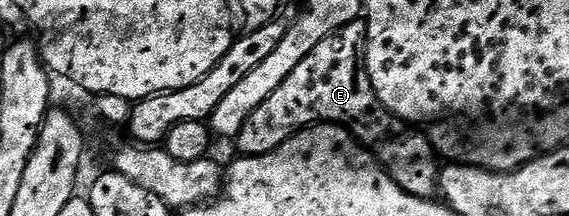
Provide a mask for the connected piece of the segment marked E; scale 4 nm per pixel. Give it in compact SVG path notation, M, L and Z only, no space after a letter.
M357 21L321 41L314 53L310 53L310 57L306 57L306 61L302 61L302 65L298 65L298 69L294 69L294 73L290 73L290 77L286 77L286 81L282 81L282 85L278 85L278 89L258 105L258 109L254 109L236 135L234 146L244 157L265 155L278 150L288 139L312 129L315 123L337 123L352 131L358 142L376 150L377 157L385 163L383 166L388 176L407 195L428 199L431 191L433 194L438 187L437 160L412 139L403 139L400 135L388 139L384 132L385 116L378 110L367 74L362 73L362 44L365 39L365 24Z

